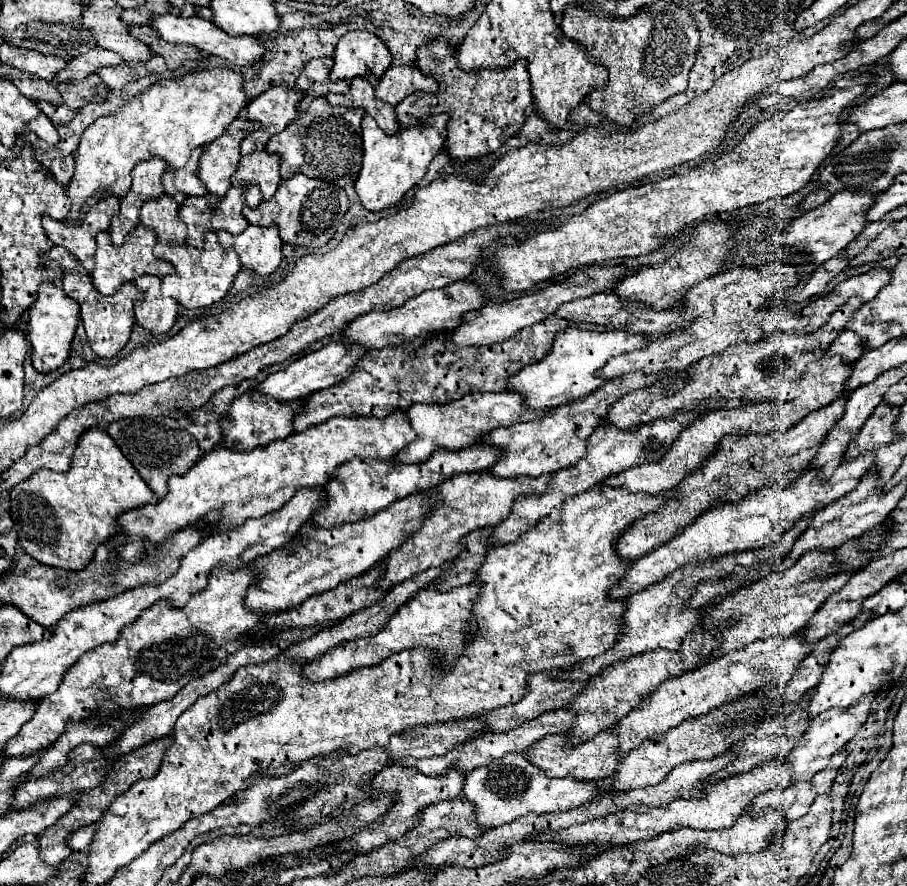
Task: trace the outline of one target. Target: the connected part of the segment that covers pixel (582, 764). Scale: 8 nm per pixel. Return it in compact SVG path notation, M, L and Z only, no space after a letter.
M599 732L595 738L581 742L577 746L567 746L567 736L553 734L545 736L531 748L531 752L523 752L523 756L537 768L541 768L551 778L575 778L575 780L595 780L599 776L607 776L619 764L621 754L615 754L617 738L611 732Z

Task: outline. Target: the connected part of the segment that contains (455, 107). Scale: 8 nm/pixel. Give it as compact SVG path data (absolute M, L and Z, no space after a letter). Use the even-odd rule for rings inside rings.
M435 36L427 44L417 48L417 68L423 74L431 74L439 82L439 108L449 114L447 122L447 152L455 164L469 158L479 158L501 148L507 138L517 134L525 122L525 112L533 102L527 60L517 60L507 68L487 70L459 70L455 60L457 48L449 46L445 36ZM449 98L449 104L447 104Z

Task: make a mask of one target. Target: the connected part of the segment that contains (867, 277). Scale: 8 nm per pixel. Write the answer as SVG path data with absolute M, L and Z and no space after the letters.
M871 270L859 276L849 278L847 282L841 284L843 296L859 296L863 302L869 302L875 298L875 294L891 280L891 272L887 270Z

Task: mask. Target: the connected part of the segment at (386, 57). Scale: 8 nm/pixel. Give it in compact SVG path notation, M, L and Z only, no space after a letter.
M353 30L337 42L333 60L335 66L329 74L331 80L351 80L355 76L365 76L367 72L381 78L391 66L391 52L373 32Z

